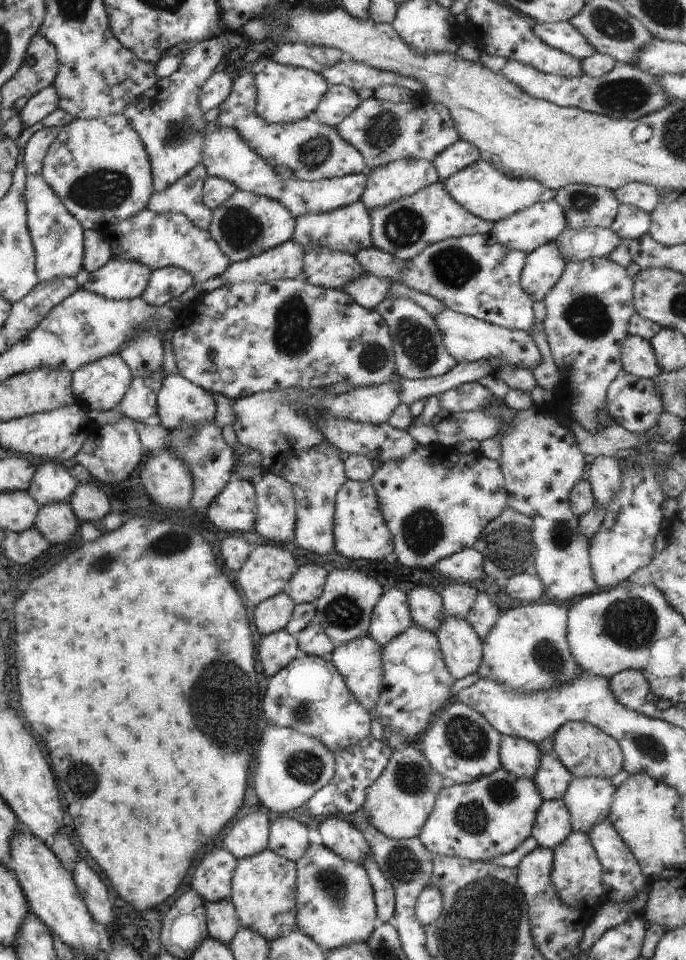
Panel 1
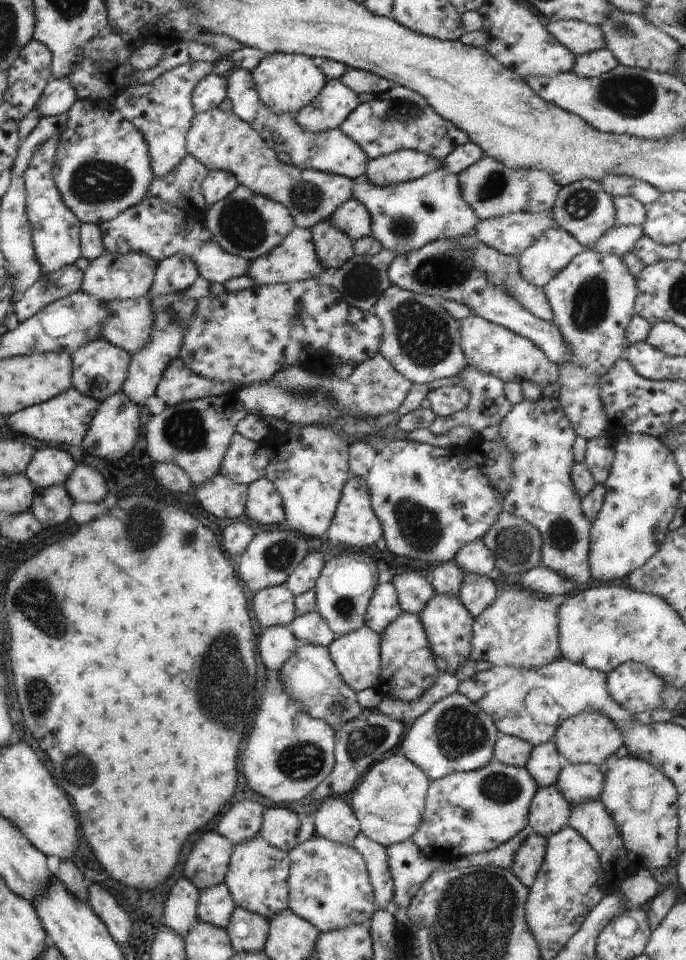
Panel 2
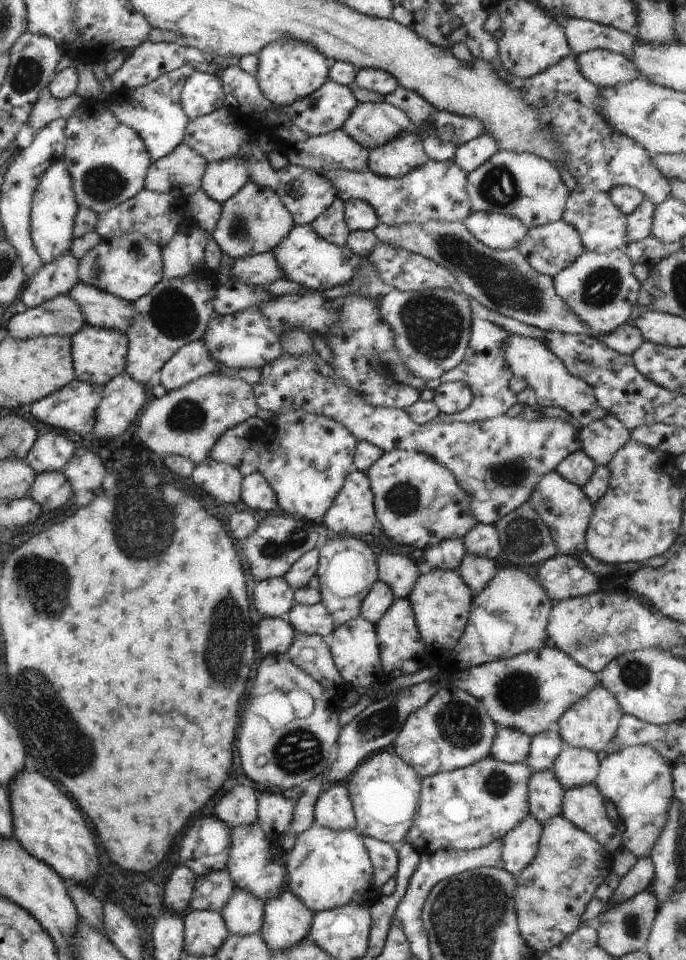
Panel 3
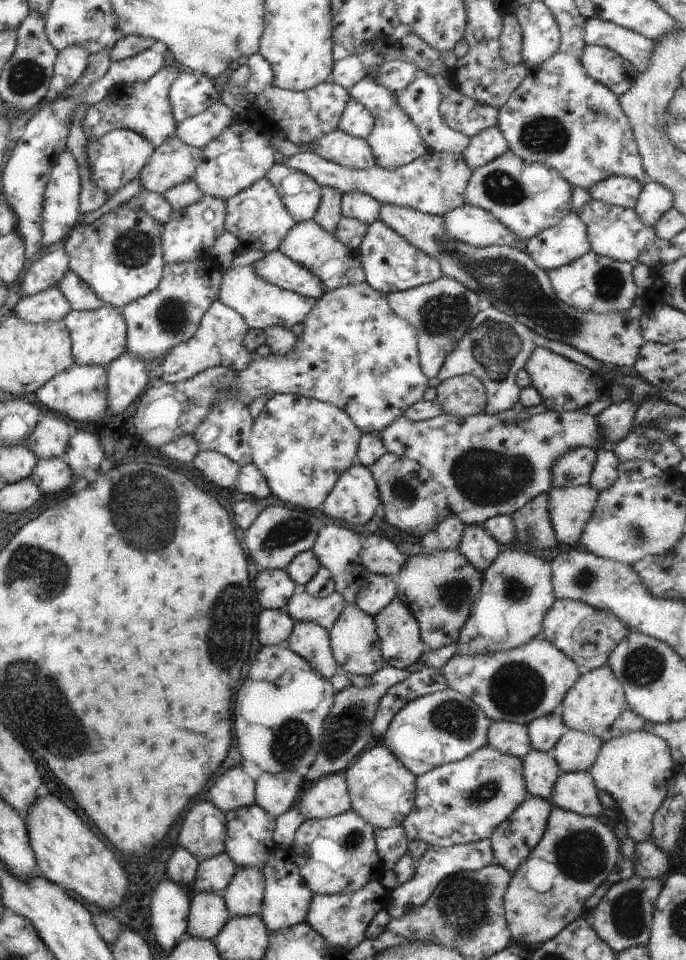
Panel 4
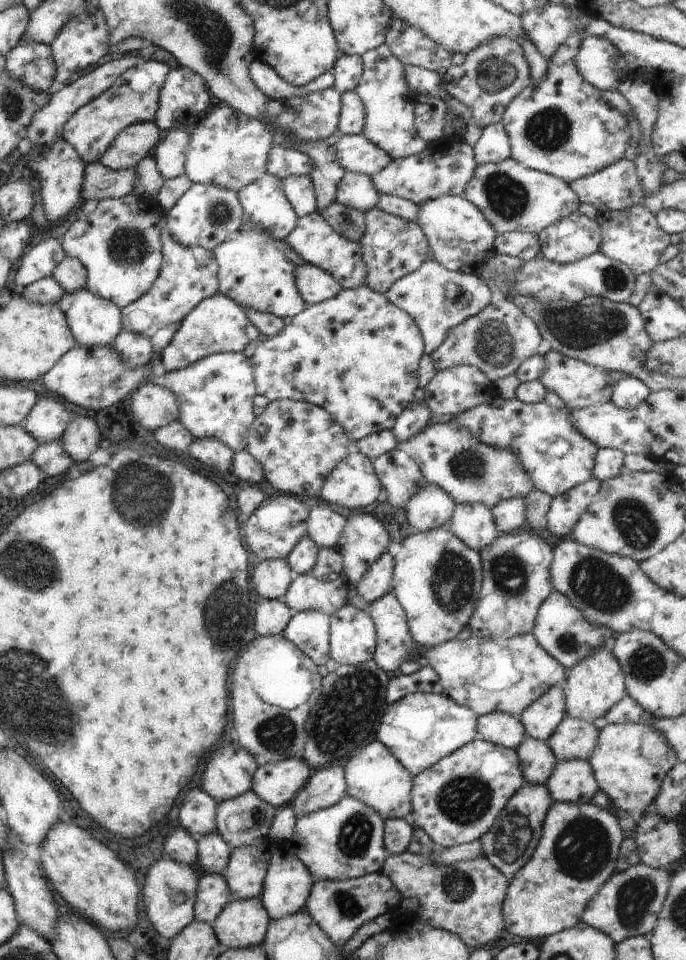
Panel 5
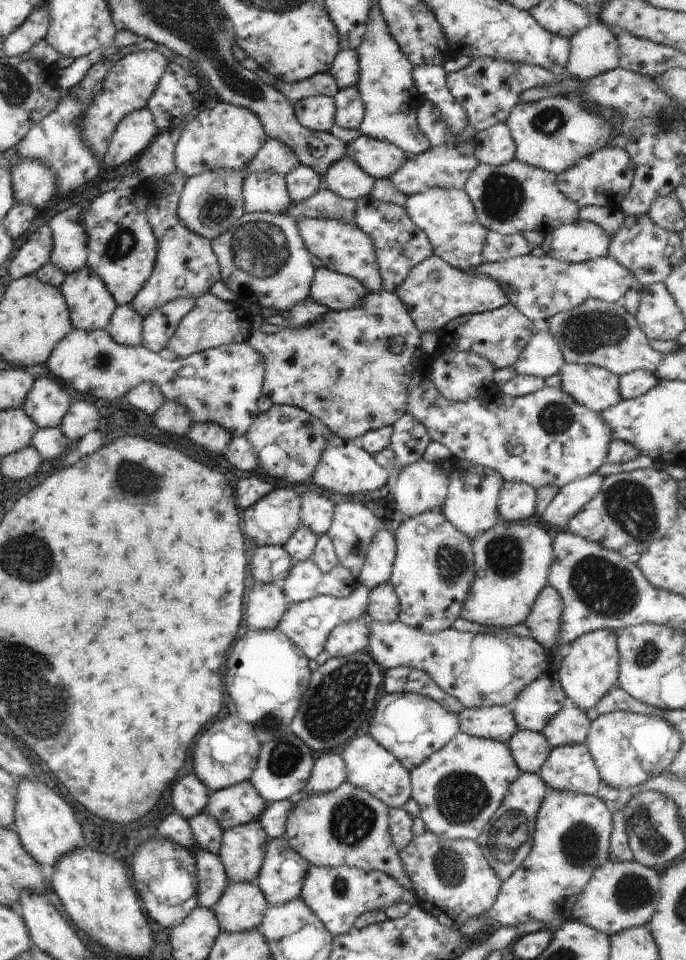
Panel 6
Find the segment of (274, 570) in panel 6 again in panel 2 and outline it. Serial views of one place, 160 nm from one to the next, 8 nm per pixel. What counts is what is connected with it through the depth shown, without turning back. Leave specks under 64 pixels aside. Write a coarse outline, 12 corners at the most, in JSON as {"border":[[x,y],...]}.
{"border":[[283,583],[255,592],[255,620],[263,628],[289,624],[293,598]]}

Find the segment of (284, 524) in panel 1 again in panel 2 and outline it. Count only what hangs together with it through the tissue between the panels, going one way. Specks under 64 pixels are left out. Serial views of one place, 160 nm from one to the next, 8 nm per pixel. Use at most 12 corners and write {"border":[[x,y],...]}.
{"border":[[259,478],[246,488],[245,519],[283,527],[281,496]]}

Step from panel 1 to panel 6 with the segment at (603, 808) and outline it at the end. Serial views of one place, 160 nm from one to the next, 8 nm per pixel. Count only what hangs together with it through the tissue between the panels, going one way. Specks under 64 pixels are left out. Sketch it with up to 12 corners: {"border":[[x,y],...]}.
{"border":[[571,703],[541,729],[550,748],[583,744],[590,721]]}

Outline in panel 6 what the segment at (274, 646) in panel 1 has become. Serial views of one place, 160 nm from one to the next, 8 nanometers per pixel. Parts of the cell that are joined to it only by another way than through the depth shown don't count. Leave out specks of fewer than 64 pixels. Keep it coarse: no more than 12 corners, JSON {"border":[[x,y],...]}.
{"border":[[255,583],[243,621],[275,628],[289,604],[275,584]]}

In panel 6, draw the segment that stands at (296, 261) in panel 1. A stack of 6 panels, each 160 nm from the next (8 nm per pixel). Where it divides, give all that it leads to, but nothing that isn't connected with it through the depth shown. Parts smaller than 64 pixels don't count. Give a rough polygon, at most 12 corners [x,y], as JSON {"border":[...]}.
{"border":[[303,217],[294,223],[323,268],[381,279],[372,240],[354,222]]}

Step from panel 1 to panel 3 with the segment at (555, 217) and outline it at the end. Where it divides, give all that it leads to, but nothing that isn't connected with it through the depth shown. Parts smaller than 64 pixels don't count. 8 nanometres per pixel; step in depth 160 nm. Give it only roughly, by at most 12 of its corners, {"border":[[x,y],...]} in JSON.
{"border":[[477,211],[462,223],[498,251],[515,249],[527,232],[520,220]]}

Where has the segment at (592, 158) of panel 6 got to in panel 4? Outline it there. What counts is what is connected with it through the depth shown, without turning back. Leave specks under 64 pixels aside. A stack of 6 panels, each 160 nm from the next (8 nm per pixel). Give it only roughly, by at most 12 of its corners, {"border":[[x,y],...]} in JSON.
{"border":[[610,176],[588,193],[596,201],[632,209],[642,185]]}

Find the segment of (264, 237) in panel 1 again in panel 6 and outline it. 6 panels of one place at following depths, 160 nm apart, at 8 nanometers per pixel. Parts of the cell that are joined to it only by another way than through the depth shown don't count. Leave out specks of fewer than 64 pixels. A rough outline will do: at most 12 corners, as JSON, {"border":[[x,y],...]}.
{"border":[[247,173],[245,213],[285,215],[283,175]]}

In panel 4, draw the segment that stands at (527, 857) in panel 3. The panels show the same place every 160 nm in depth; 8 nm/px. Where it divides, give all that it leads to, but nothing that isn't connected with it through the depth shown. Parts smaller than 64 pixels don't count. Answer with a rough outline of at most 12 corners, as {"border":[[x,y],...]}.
{"border":[[527,798],[491,833],[497,865],[512,873],[545,830],[551,806]]}

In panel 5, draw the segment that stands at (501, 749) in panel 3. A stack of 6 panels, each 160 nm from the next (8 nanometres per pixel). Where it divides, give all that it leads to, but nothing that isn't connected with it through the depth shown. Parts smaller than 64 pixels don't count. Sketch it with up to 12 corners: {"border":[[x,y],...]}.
{"border":[[517,717],[476,718],[478,738],[514,750],[525,738]]}

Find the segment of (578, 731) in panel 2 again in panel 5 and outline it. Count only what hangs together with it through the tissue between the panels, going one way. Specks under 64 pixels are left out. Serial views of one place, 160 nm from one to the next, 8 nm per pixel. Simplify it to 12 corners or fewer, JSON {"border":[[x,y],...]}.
{"border":[[605,645],[567,669],[566,716],[592,724],[626,697]]}

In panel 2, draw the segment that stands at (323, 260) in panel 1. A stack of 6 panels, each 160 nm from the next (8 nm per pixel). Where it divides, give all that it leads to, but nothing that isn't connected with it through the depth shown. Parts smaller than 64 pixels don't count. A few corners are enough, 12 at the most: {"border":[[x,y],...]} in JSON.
{"border":[[329,218],[310,227],[317,262],[340,268],[354,258],[352,241]]}

